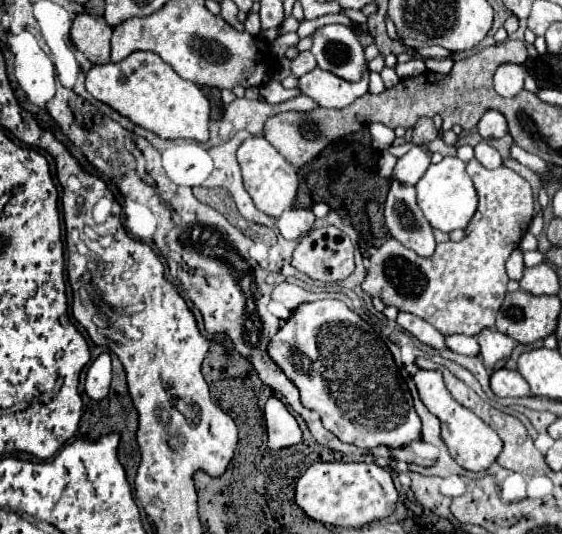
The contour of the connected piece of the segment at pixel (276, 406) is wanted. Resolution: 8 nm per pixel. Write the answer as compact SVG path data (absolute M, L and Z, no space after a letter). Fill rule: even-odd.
M270 397L264 407L266 429L268 429L268 447L282 449L290 445L298 445L302 439L302 431L294 415L286 409L286 405L278 397Z

